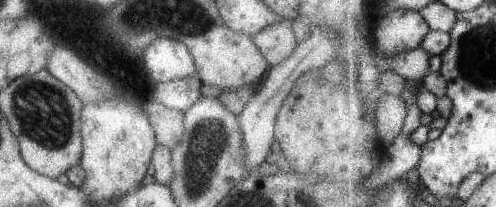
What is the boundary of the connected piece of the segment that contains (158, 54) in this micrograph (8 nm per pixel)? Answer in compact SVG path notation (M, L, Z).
M157 37L144 48L141 59L148 74L157 83L195 77L191 53L179 41Z

